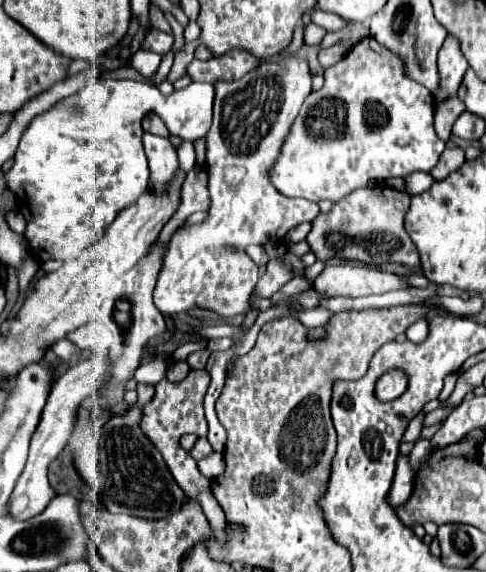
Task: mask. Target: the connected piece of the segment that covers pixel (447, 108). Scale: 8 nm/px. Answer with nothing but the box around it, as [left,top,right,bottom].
[435,97,466,141]

